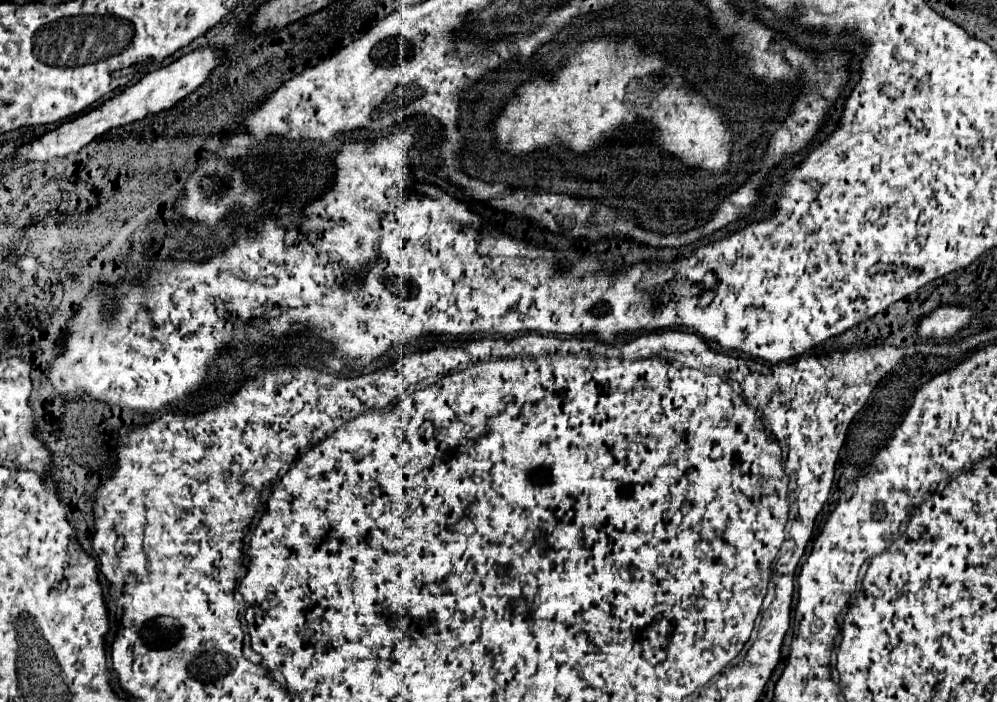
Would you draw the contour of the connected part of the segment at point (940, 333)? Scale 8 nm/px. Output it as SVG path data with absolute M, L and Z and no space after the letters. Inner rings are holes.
M940 306L932 314L924 316L916 328L918 336L924 338L946 338L970 324L974 312L958 306Z

